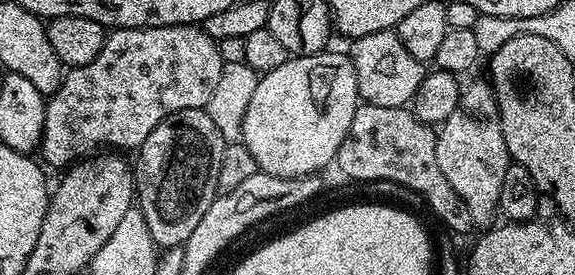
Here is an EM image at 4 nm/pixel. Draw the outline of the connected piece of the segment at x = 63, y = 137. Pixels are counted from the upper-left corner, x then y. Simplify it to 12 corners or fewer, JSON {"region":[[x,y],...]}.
{"region":[[197,25],[113,29],[48,94],[46,166],[136,150],[205,109],[222,64]]}

